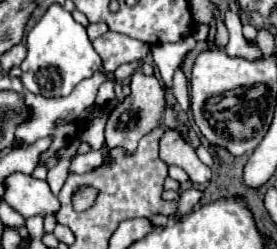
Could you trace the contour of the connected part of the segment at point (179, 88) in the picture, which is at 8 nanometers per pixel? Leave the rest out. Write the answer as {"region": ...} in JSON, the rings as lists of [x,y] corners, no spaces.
{"region":[[[180,69],[174,73],[171,91],[182,112],[187,112],[190,106],[187,81],[185,74]]]}

